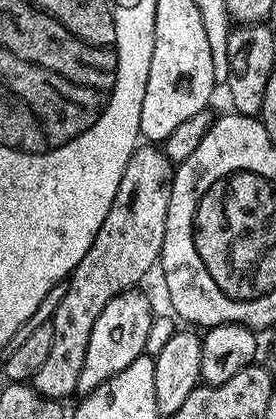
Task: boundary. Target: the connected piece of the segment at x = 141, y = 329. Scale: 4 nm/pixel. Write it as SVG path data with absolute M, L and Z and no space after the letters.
M143 290L123 292L105 310L101 310L101 318L97 318L97 326L93 326L93 335L89 337L89 350L85 354L85 366L81 370L81 378L77 382L77 393L86 394L97 386L101 386L110 376L116 376L125 366L144 355L147 339L151 336L151 300Z

